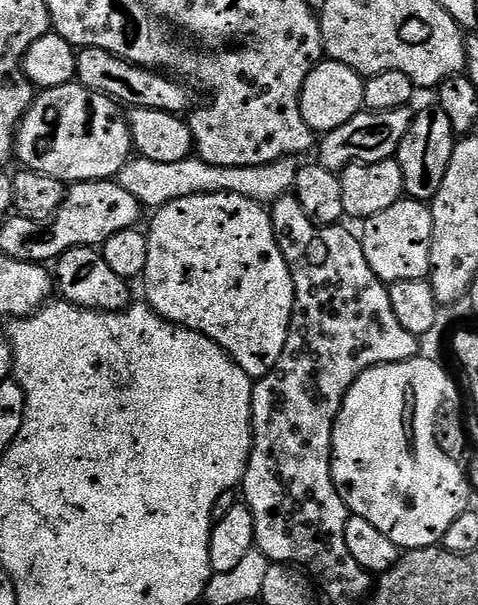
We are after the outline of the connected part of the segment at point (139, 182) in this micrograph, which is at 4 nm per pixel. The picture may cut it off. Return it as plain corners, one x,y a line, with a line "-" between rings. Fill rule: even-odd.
137,155
122,166
118,183
122,190
134,194
134,198
138,198
138,202
148,210
158,209
178,198
219,192
238,194
242,198
250,198
250,202
255,204
270,206
279,196
289,191
293,172
291,159
270,162
266,166
210,166
198,158
182,162
150,162
150,158

